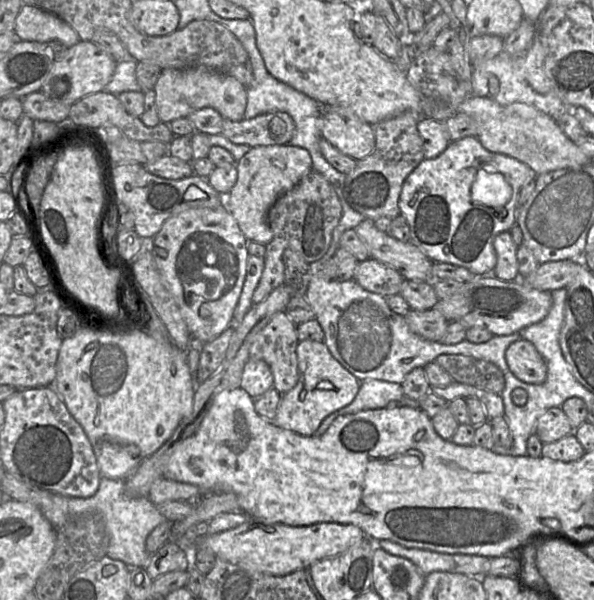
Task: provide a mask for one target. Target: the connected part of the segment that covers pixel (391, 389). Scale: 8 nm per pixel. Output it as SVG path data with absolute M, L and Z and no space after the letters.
M375 379L361 381L355 399L349 405L327 416L313 436L319 437L324 434L338 416L354 414L364 410L391 407L391 405L396 405L404 397L402 385L399 383Z

